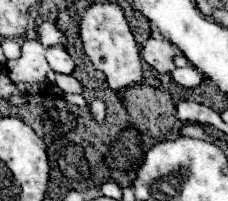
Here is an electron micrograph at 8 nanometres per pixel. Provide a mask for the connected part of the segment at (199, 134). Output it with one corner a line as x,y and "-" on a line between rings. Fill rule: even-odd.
185,124
181,128
181,136
191,136
191,138
203,138
203,140
211,140
205,130
199,124

